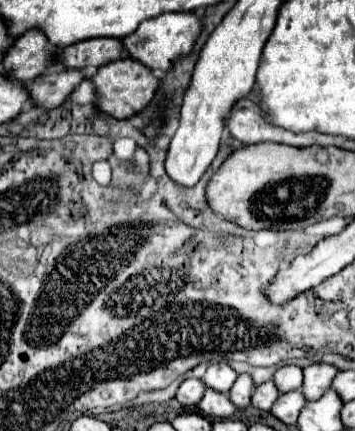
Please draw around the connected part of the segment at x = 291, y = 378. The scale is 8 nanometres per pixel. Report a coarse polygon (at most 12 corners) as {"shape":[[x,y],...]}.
{"shape":[[278,368],[274,384],[282,394],[302,388],[302,368]]}

